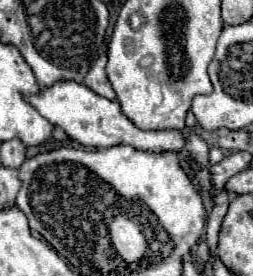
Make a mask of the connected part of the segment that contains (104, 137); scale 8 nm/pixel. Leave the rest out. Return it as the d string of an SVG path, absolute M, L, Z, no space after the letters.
M57 82L51 88L43 88L39 94L29 96L29 102L45 116L51 124L63 128L73 140L89 148L111 148L117 144L129 144L143 152L183 152L185 136L179 130L139 130L121 112L117 100L107 100L95 94L85 84L77 82Z

